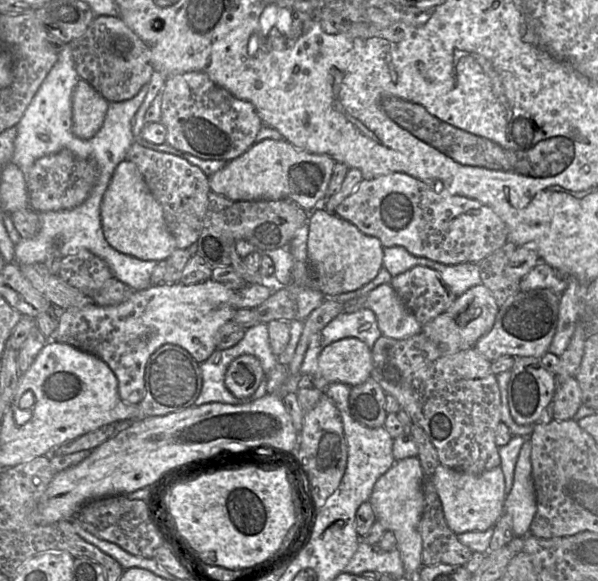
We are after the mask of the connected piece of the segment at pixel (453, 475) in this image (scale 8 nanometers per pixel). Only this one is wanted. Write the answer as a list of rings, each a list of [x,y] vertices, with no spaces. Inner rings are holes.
[[[439,464],[432,480],[442,503],[449,528],[455,534],[486,531],[495,526],[504,513],[505,479],[501,467],[473,475]]]

